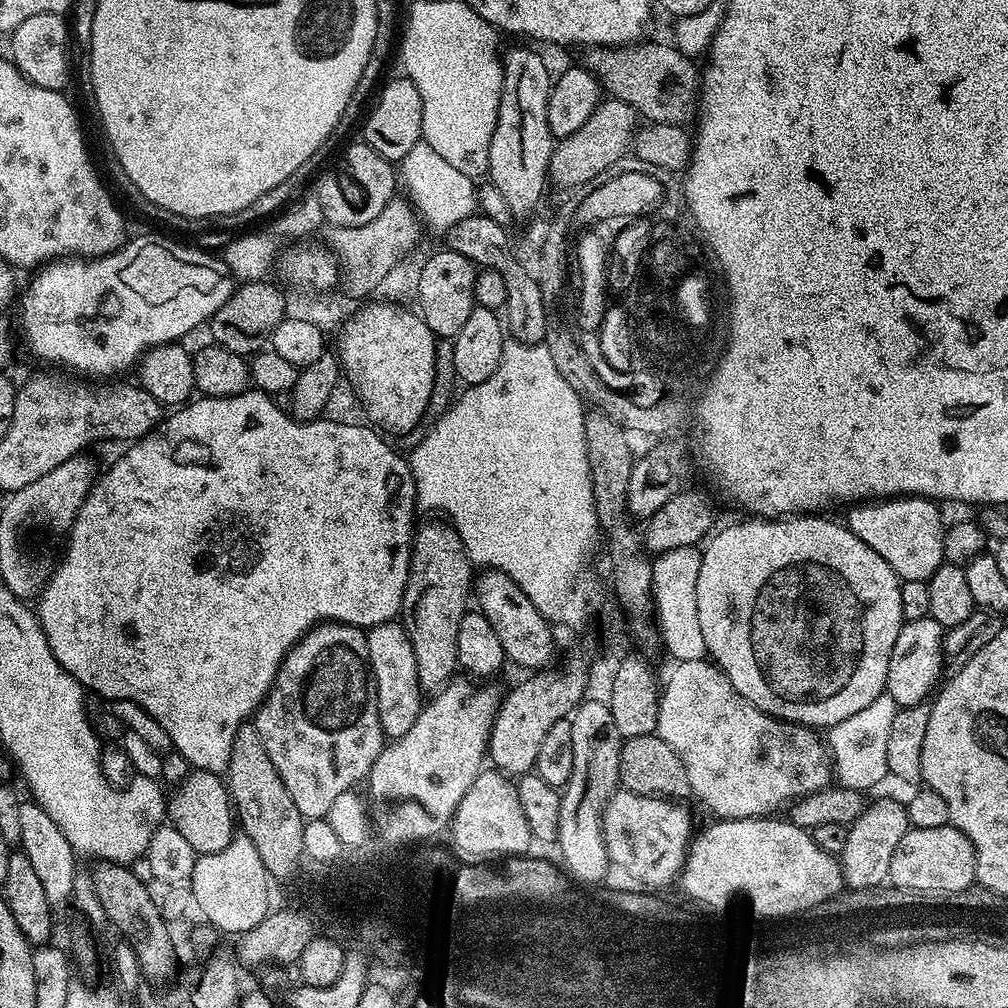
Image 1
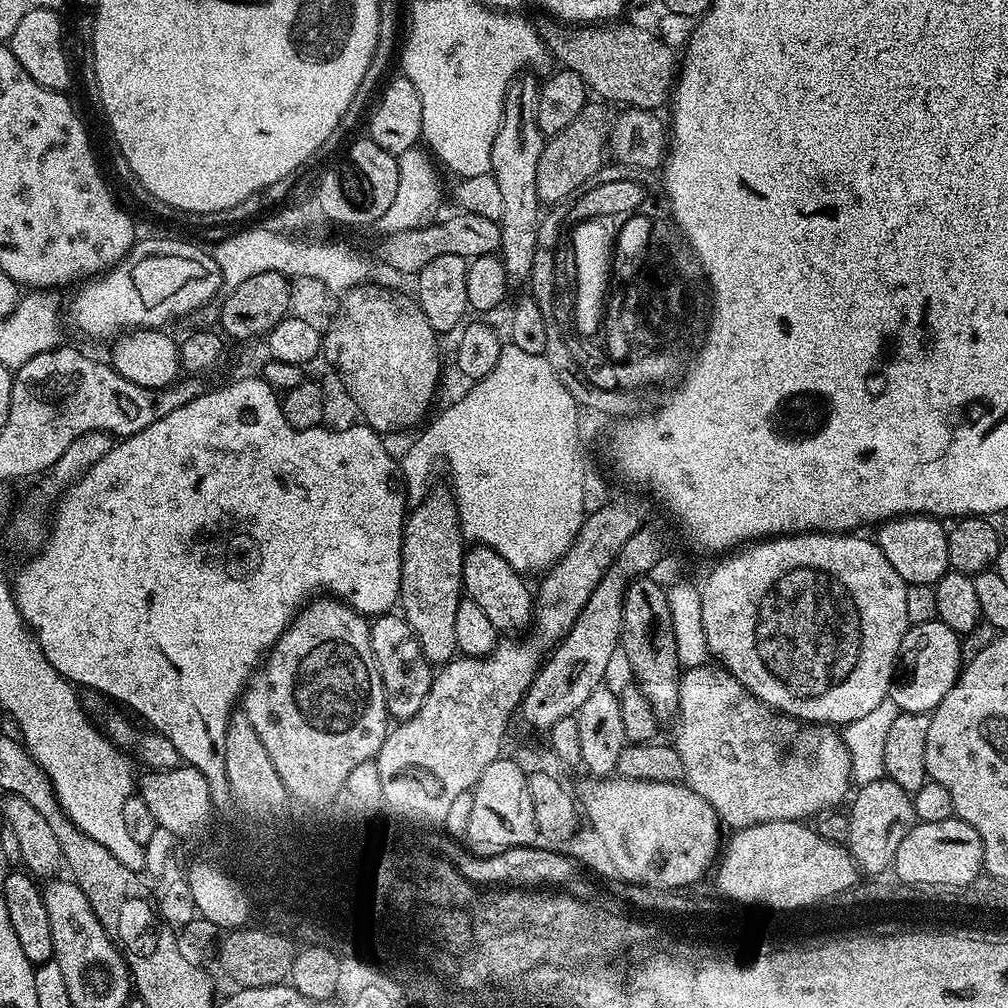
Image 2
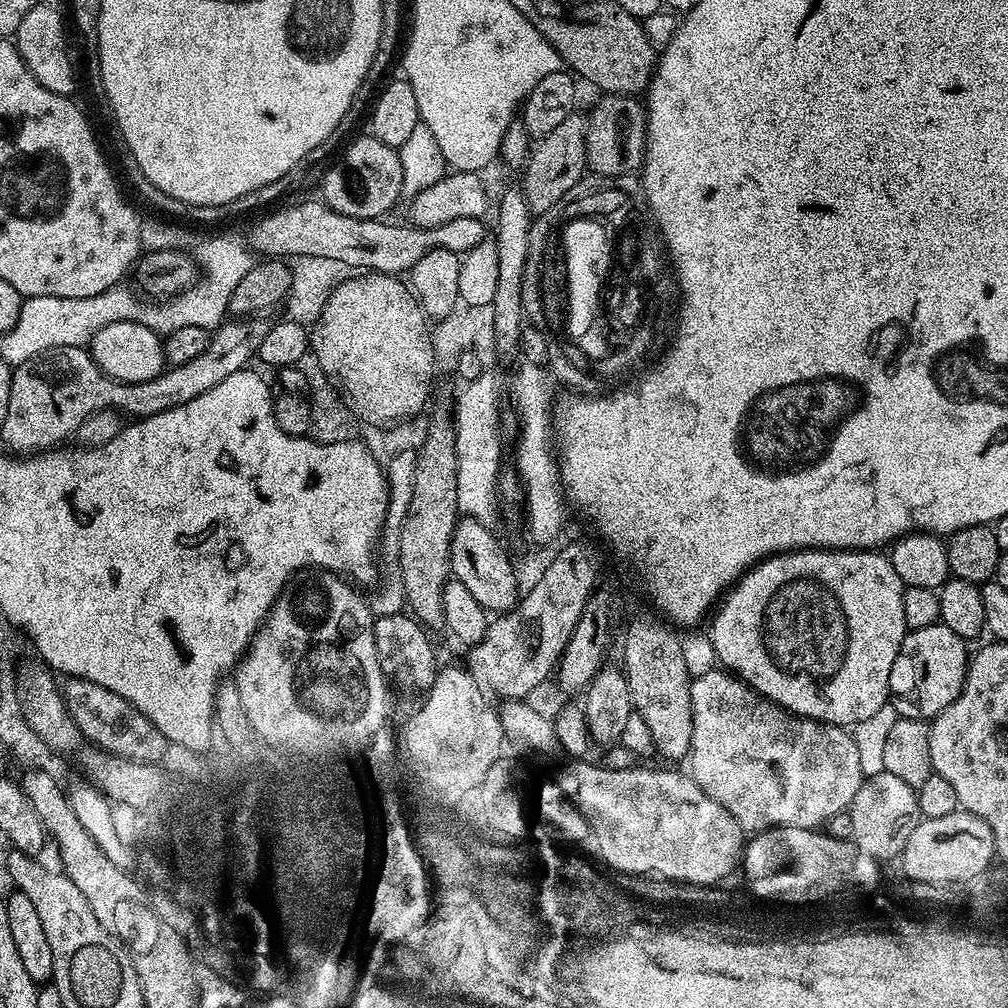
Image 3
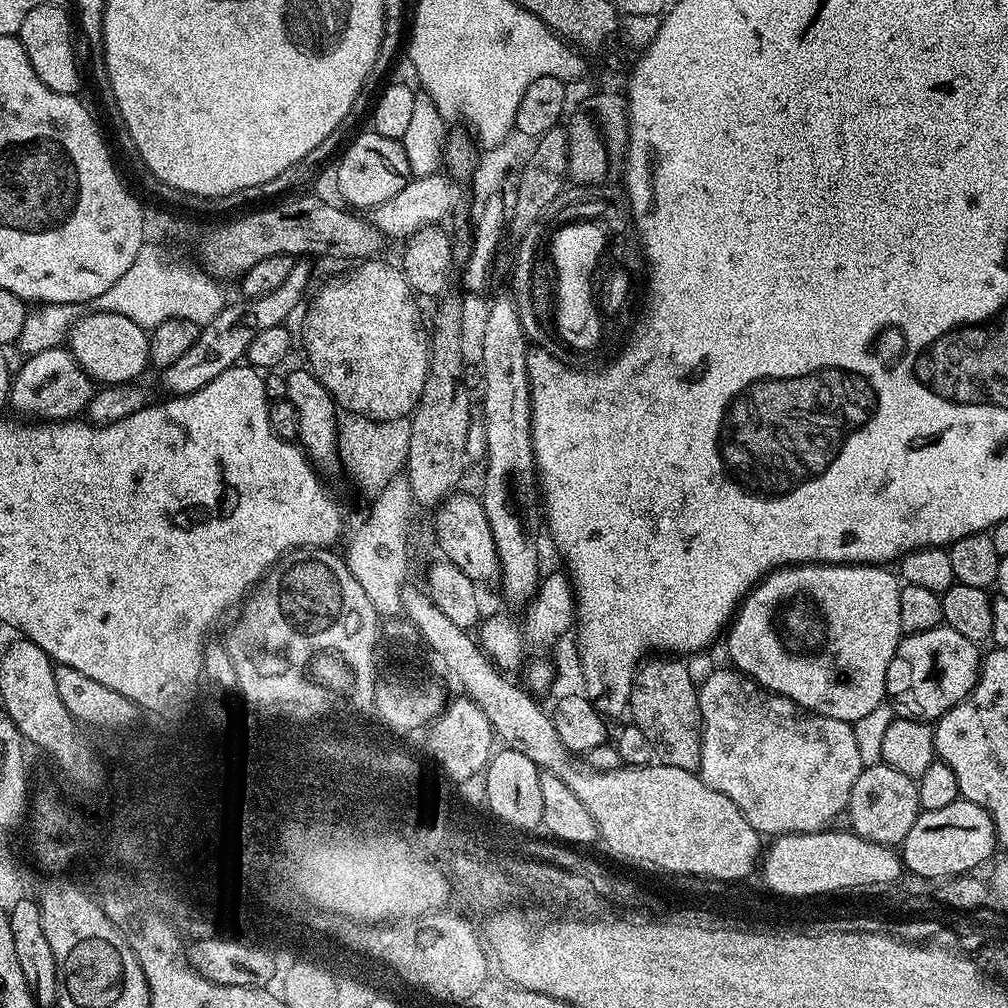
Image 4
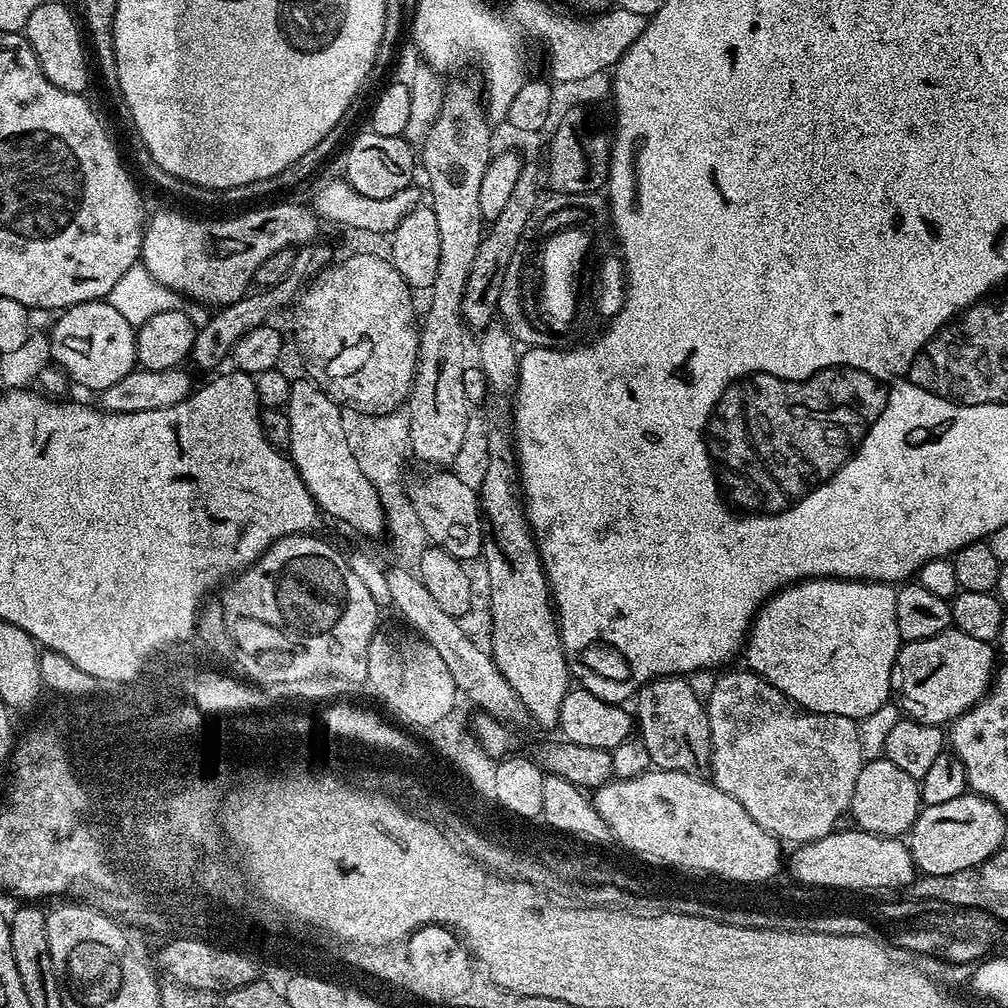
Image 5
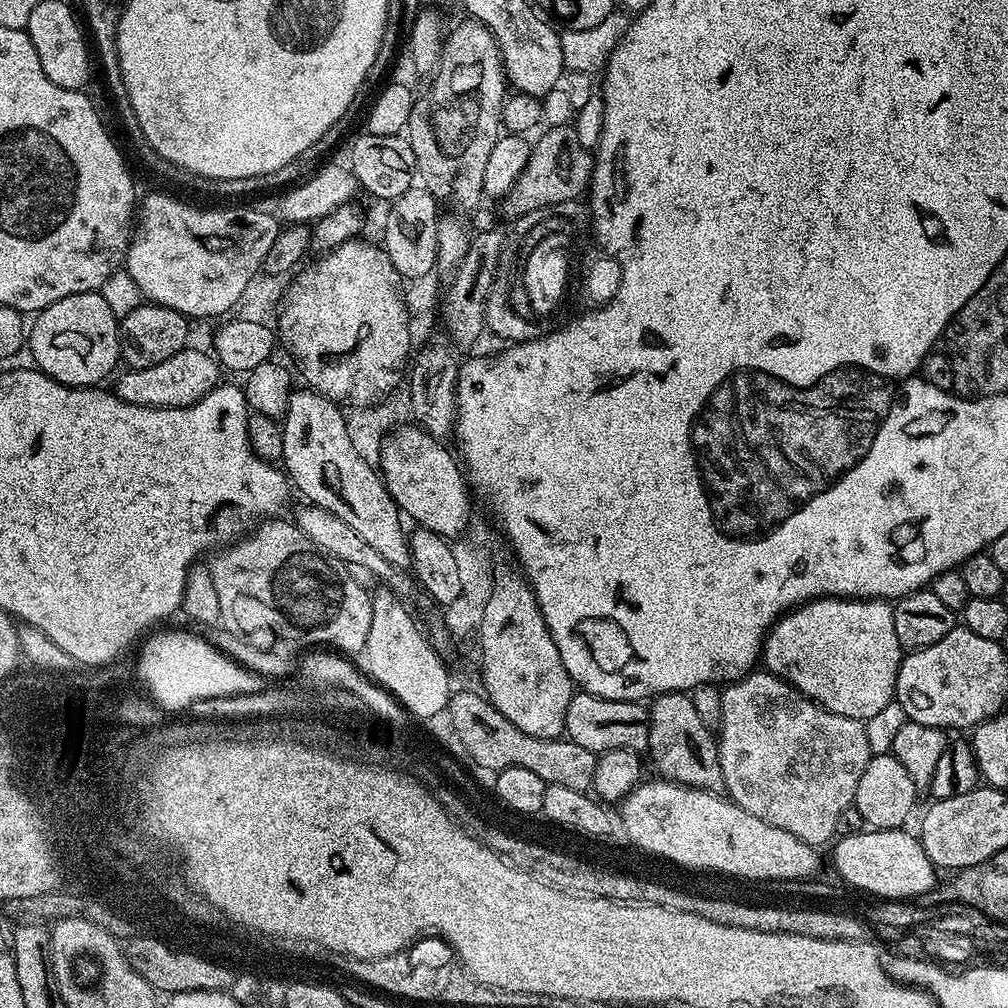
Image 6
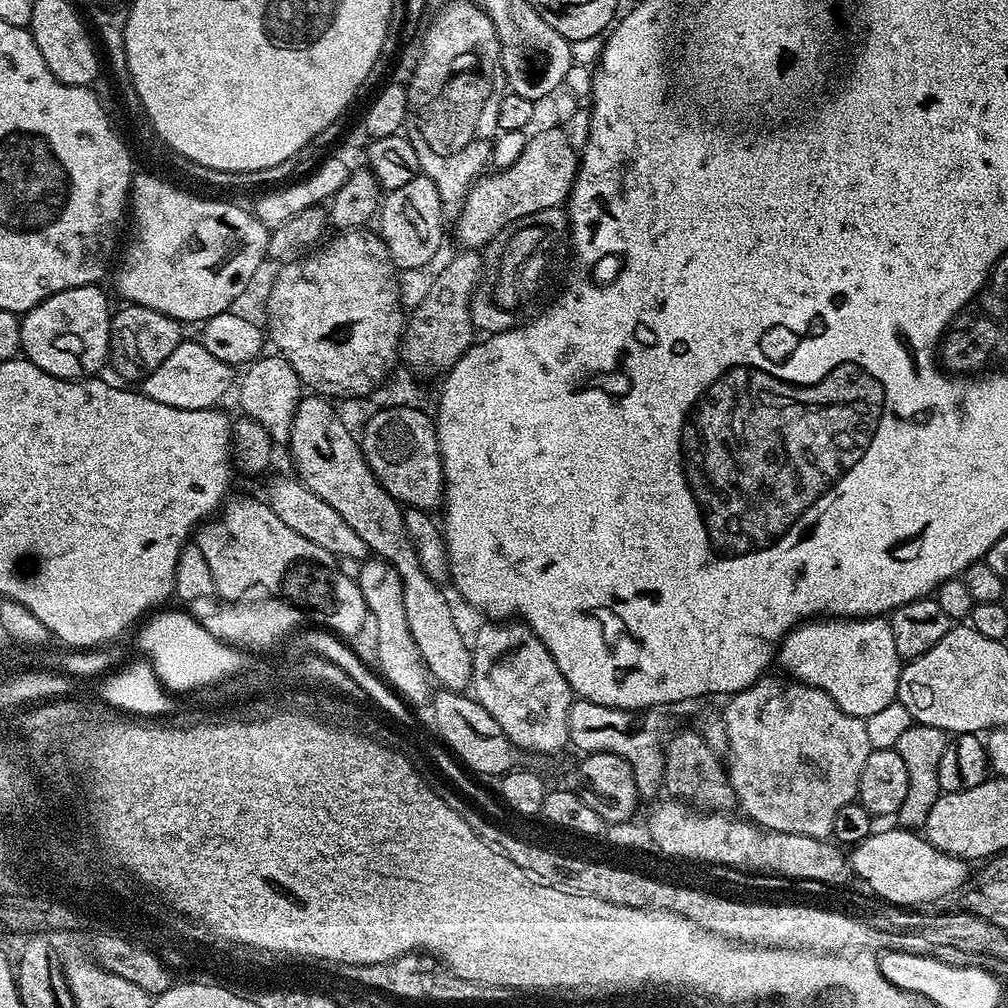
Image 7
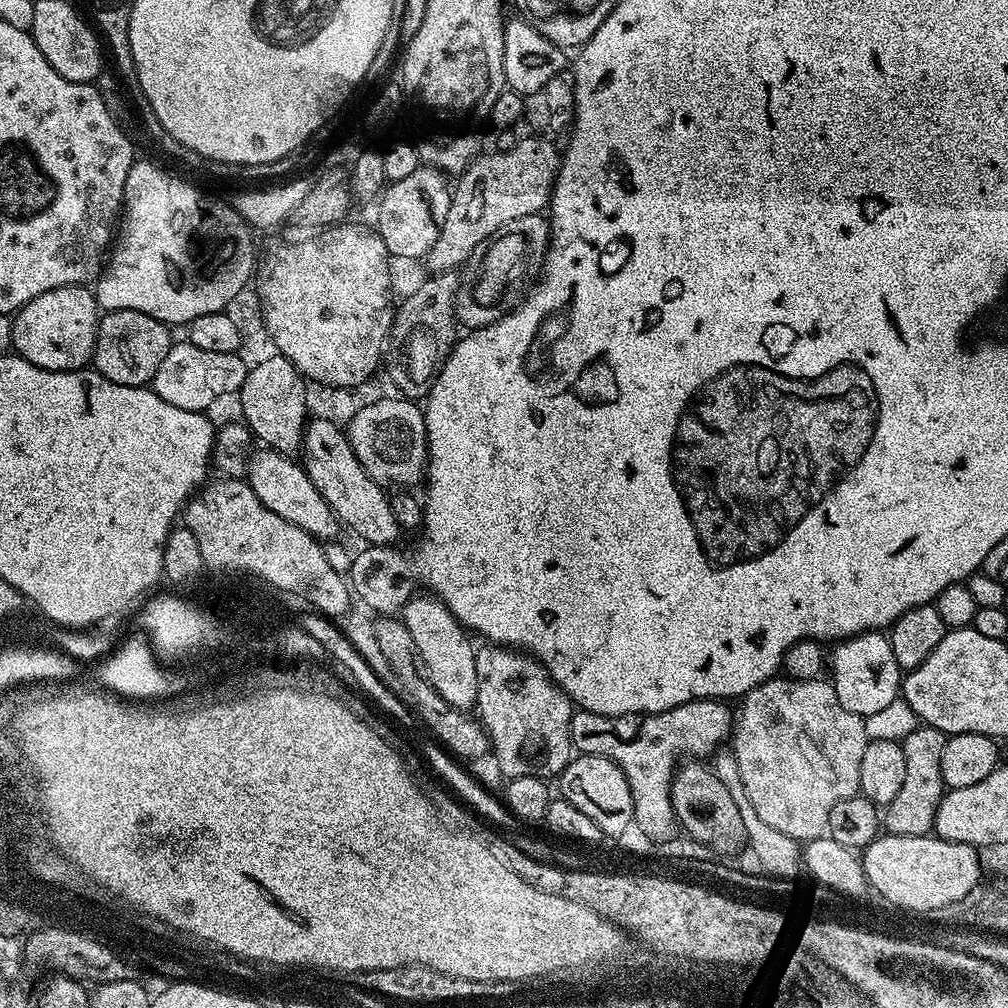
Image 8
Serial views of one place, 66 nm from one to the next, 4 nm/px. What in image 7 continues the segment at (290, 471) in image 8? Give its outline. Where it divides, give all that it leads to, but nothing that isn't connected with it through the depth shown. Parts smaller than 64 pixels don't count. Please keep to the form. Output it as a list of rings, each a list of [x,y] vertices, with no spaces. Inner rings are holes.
[[[295,475],[274,477],[268,484],[266,503],[274,514],[278,514],[278,518],[282,518],[282,522],[286,522],[286,526],[290,526],[290,530],[302,534],[302,538],[310,538],[314,546],[322,546],[322,550],[332,556],[360,562],[369,555],[366,542],[362,542],[362,538],[346,526],[342,514],[338,514],[338,510],[333,510],[327,502],[322,502],[322,498],[318,498],[318,494],[311,492]]]

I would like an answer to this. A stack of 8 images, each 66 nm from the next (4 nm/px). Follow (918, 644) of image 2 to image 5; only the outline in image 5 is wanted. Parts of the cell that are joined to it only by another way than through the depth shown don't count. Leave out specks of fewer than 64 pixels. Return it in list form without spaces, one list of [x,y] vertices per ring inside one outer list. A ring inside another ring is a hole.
[[[954,627],[948,628],[942,634],[934,634],[934,638],[901,643],[900,653],[892,667],[895,703],[905,717],[923,724],[947,725],[964,712],[969,712],[983,696],[988,695],[992,687],[992,677],[998,667],[997,660],[998,656],[992,644],[978,642],[978,638],[970,638],[970,634],[962,634]]]

